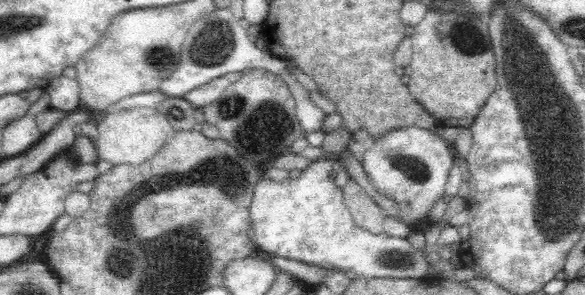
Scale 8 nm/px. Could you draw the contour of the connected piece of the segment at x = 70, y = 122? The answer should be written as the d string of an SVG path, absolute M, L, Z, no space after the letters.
M91 110L71 111L66 118L55 124L52 130L43 135L42 140L27 152L27 158L19 170L18 177L39 171L51 158L72 146L76 138L73 128L89 120L91 113Z

